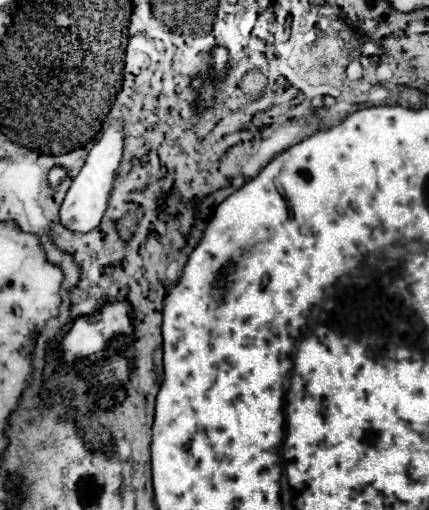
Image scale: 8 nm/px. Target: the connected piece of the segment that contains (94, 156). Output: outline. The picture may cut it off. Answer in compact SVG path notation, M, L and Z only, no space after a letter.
M112 122L110 128L104 132L104 136L94 144L94 148L88 154L88 160L80 174L72 180L72 186L62 202L60 208L60 224L66 226L74 234L86 234L98 228L102 214L106 210L108 196L112 192L112 180L116 174L116 168L122 158L122 128L120 122Z

